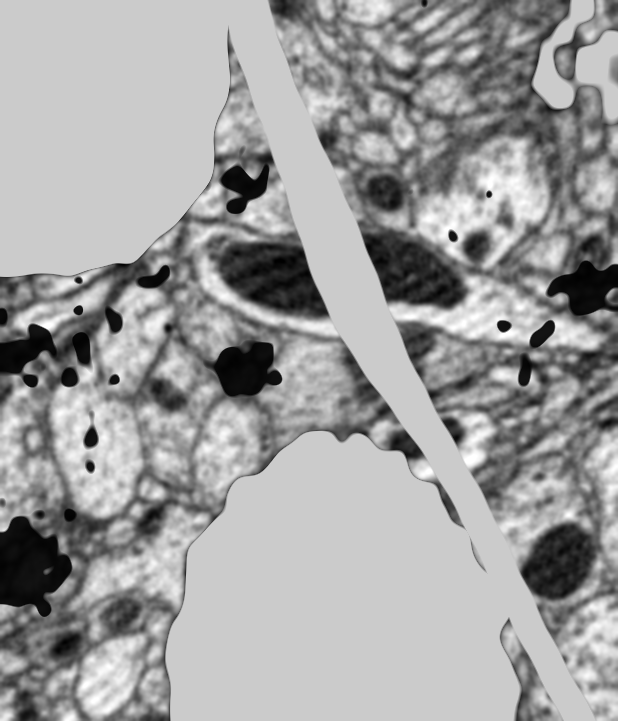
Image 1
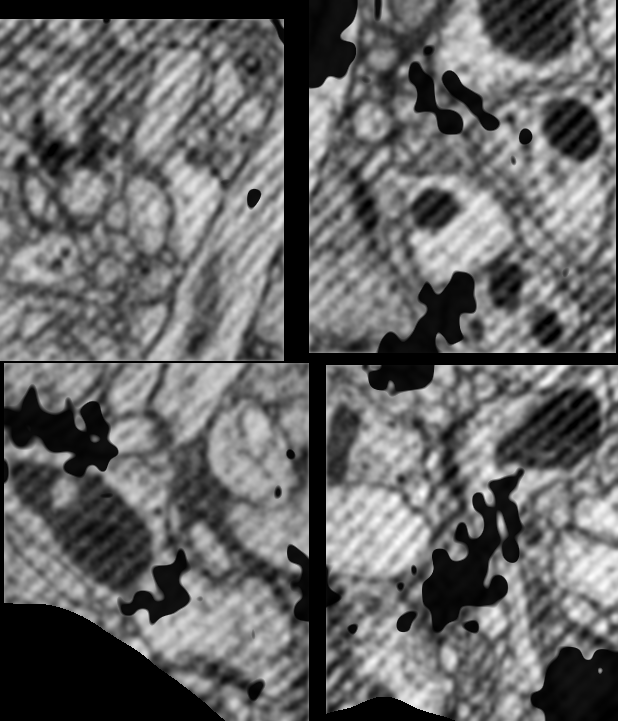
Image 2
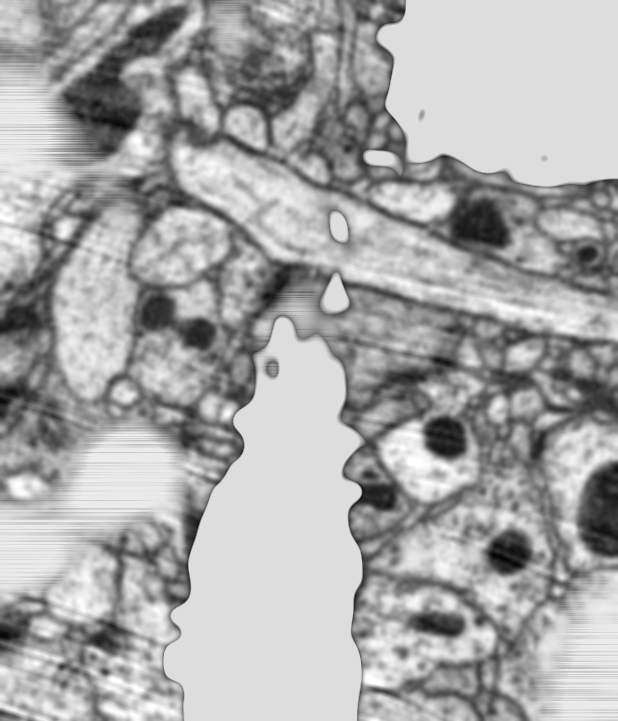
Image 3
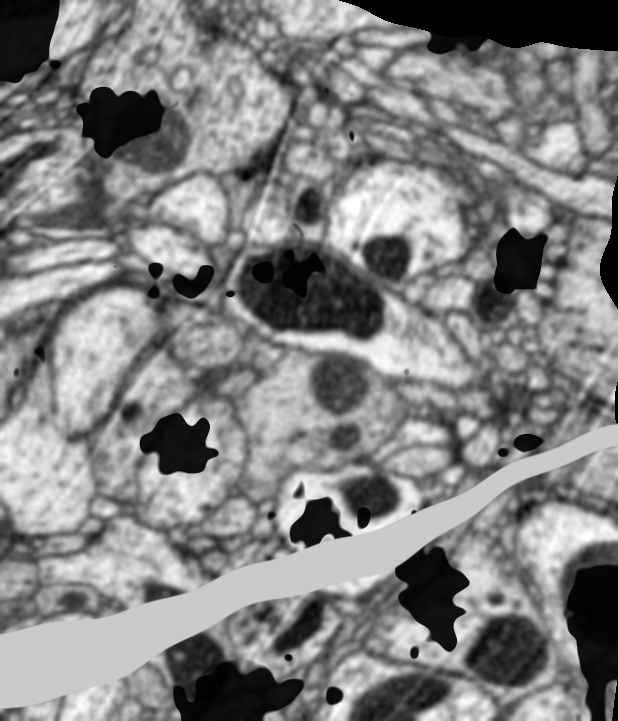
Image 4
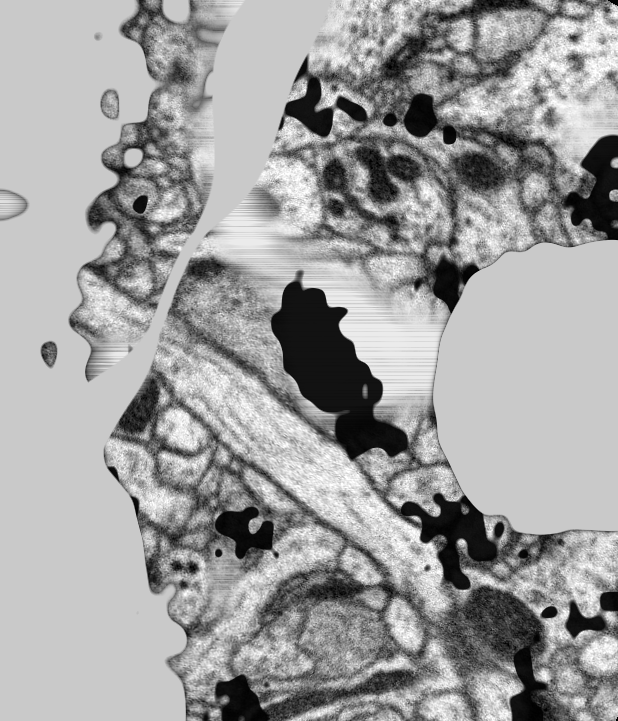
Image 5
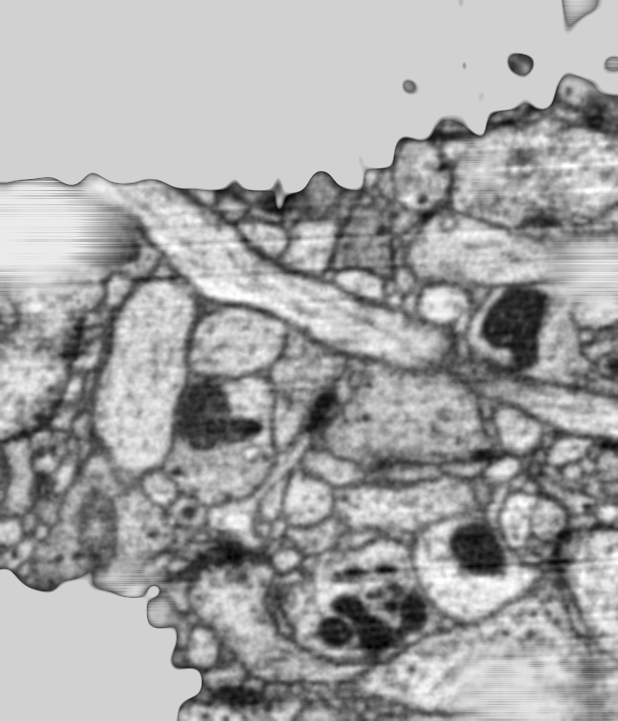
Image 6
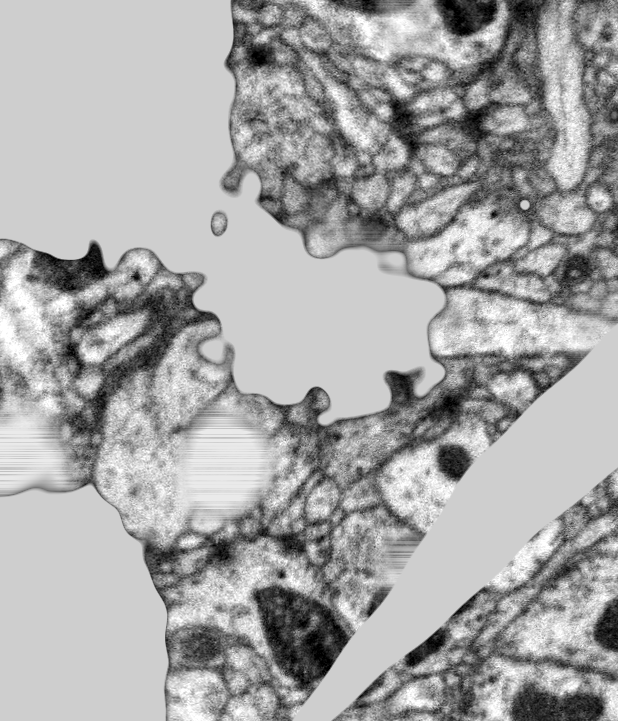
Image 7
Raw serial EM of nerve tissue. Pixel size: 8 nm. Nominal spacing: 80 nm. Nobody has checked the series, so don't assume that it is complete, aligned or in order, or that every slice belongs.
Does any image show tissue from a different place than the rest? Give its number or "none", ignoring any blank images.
none

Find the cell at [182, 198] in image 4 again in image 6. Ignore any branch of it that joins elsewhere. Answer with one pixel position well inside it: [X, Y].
[271, 240]

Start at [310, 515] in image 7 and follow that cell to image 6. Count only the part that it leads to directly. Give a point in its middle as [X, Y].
[307, 500]

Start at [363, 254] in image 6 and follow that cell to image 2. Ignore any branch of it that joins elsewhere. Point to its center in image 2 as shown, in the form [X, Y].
[150, 279]

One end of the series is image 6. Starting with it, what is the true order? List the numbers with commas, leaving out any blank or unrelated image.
6, 5, 3, 2, 7, 1, 4

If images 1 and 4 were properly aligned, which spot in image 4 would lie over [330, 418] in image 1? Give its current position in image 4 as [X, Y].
[300, 458]

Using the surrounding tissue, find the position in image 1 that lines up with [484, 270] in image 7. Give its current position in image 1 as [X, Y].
[501, 251]

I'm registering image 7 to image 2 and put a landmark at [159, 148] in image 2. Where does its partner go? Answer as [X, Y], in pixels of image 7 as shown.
[489, 213]

